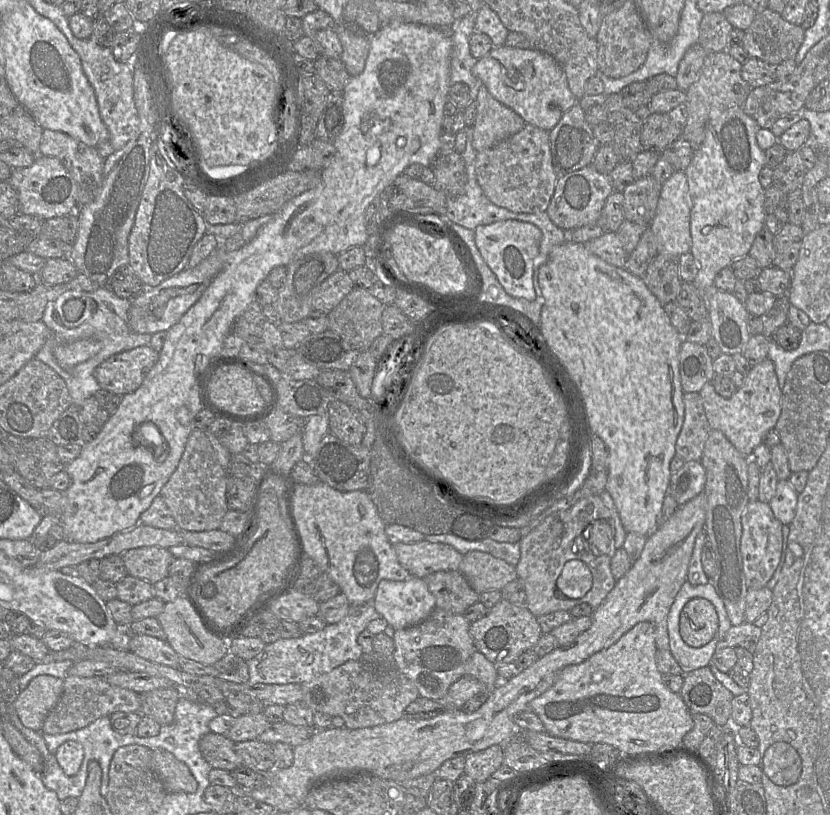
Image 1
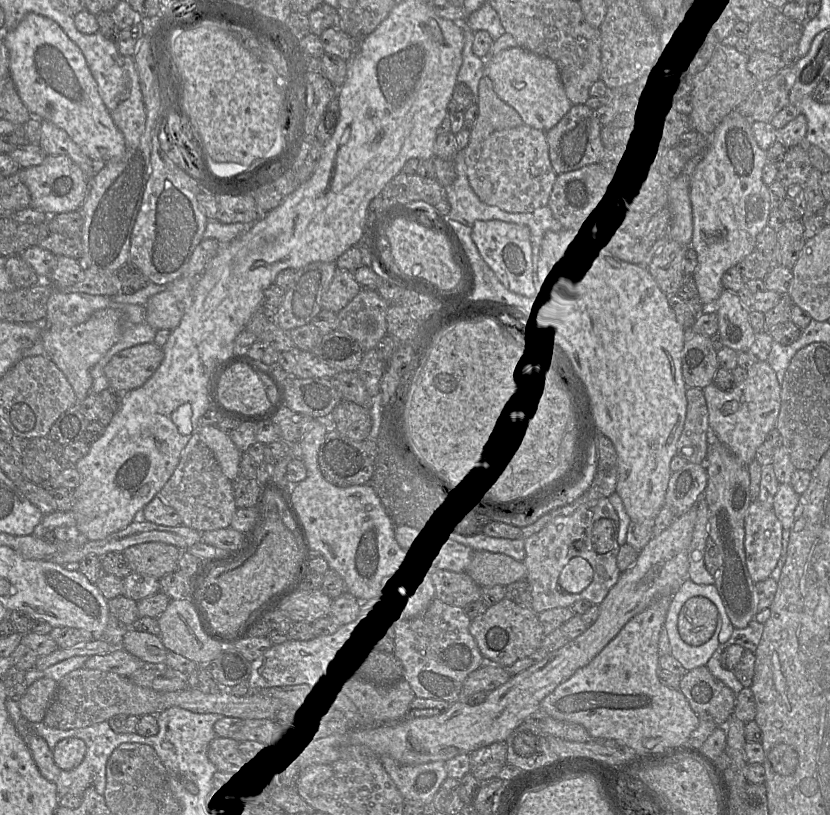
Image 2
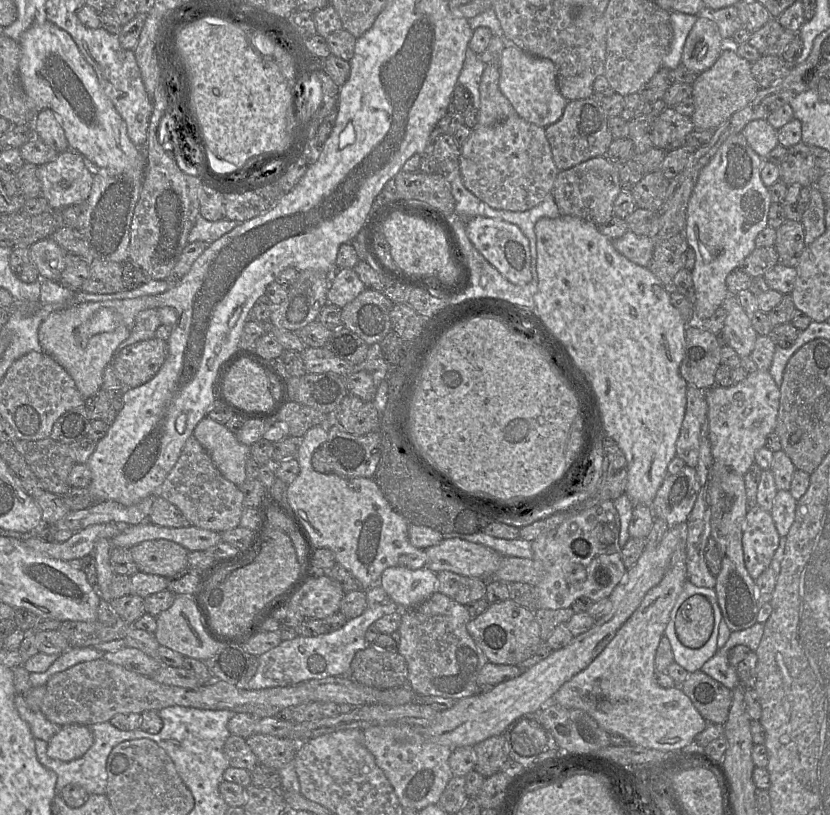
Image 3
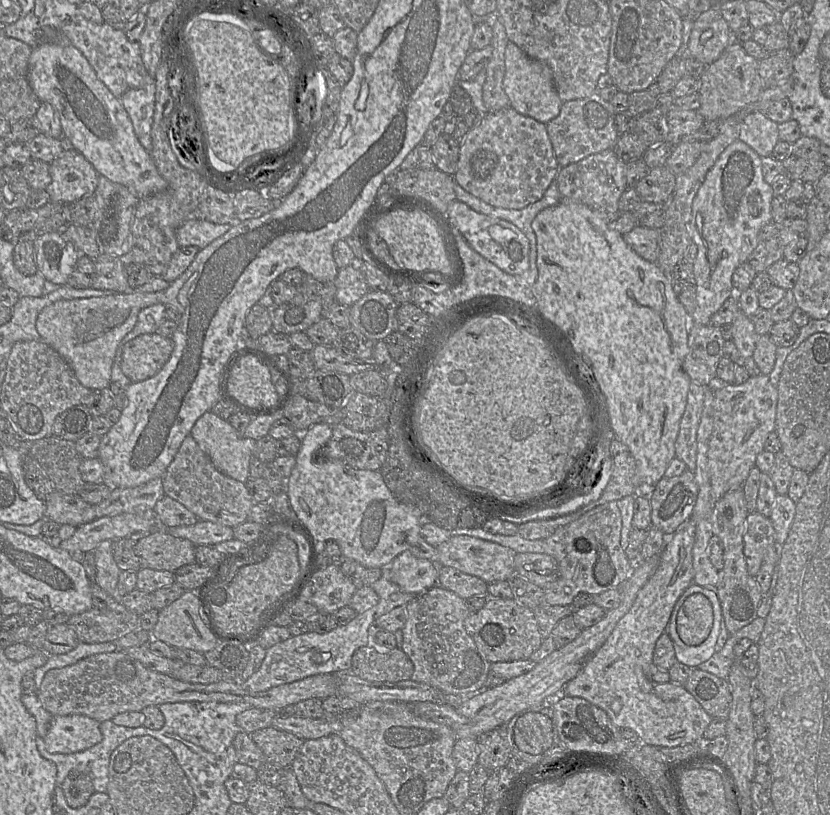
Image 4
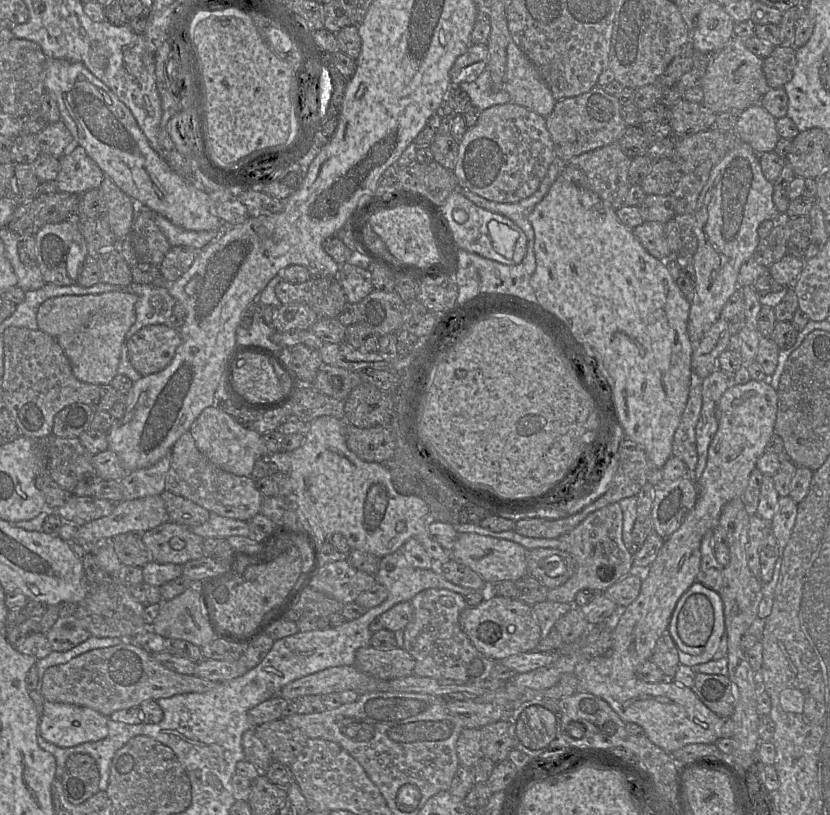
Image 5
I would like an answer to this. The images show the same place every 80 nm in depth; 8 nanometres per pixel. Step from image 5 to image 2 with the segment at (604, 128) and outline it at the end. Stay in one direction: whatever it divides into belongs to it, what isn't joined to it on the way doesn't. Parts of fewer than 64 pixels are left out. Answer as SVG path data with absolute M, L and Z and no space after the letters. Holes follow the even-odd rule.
M577 104L571 107L558 124L546 132L550 162L556 174L571 172L602 161L605 146L601 140L601 128L602 124L595 110L585 104Z

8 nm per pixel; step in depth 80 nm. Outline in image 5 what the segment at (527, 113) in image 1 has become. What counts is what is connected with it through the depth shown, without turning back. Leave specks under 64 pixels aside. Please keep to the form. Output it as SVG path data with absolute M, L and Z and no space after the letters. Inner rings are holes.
M515 42L508 44L506 54L503 89L509 94L511 102L546 118L552 113L557 102L551 90Z

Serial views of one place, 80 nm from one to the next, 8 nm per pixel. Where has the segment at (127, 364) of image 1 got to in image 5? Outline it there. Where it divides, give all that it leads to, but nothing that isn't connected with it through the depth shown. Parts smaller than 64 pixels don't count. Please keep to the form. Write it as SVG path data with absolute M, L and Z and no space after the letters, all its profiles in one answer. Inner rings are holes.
M166 324L143 327L127 343L130 363L142 376L158 373L171 363L181 342L179 330Z

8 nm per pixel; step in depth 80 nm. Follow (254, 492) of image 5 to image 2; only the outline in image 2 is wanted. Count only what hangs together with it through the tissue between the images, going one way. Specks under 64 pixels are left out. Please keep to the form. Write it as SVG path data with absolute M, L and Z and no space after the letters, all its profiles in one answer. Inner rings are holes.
M197 432L182 450L176 469L156 496L177 511L184 526L199 532L229 527L237 510L232 481L223 474L214 454Z

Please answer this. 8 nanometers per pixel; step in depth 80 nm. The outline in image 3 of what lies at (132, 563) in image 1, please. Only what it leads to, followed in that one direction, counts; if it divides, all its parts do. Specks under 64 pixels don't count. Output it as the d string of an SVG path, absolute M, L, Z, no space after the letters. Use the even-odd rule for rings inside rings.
M155 539L143 541L130 548L138 570L147 574L171 577L188 567L188 550L180 544Z

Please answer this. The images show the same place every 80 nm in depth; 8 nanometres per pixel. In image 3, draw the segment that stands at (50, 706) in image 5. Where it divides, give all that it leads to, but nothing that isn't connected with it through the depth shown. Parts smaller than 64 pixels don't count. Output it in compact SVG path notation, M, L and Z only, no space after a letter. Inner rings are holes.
M65 725L48 741L47 755L68 762L82 757L93 743L94 737L88 726Z

